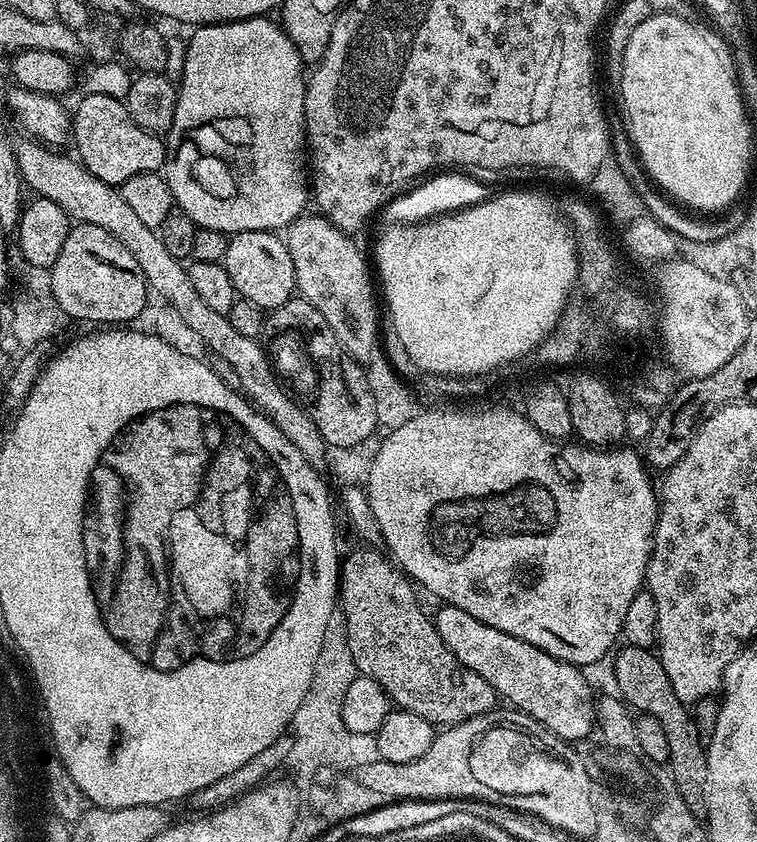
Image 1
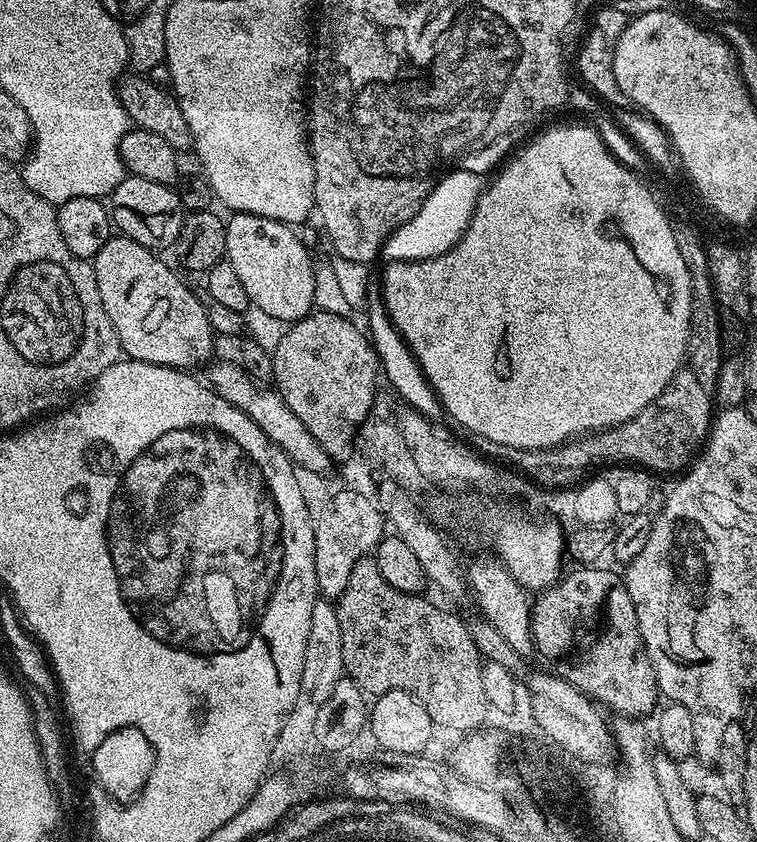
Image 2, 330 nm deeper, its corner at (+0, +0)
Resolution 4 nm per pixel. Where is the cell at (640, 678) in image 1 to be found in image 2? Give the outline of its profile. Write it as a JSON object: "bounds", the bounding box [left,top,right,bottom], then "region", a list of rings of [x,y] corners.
{"bounds":[531,566,661,718],"region":[[[580,566],[575,570],[577,572],[572,572],[569,574],[561,575],[560,579],[556,581],[555,584],[550,588],[543,589],[539,593],[540,596],[535,598],[534,603],[531,605],[531,615],[532,615],[532,638],[535,644],[535,651],[537,653],[544,655],[550,663],[553,664],[555,675],[573,684],[574,687],[579,689],[594,701],[597,705],[608,707],[610,711],[616,712],[617,717],[620,718],[642,718],[648,711],[651,713],[653,709],[657,707],[656,700],[661,699],[660,687],[656,684],[656,675],[654,674],[654,666],[650,662],[648,657],[648,651],[644,648],[644,643],[642,642],[642,634],[638,630],[638,614],[634,610],[634,602],[630,598],[628,593],[628,586],[624,582],[623,575],[618,571],[611,572],[608,568],[600,568],[604,566]]]}

